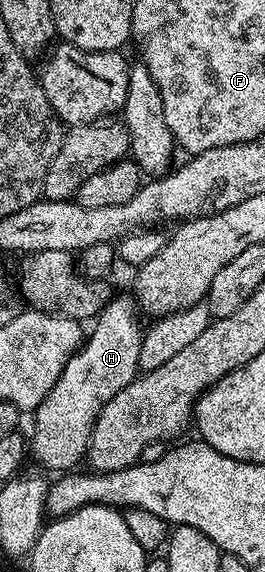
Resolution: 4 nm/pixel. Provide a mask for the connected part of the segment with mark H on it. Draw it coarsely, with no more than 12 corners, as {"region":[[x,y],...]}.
{"region":[[113,297],[34,411],[30,454],[79,467],[138,376],[137,303]]}

